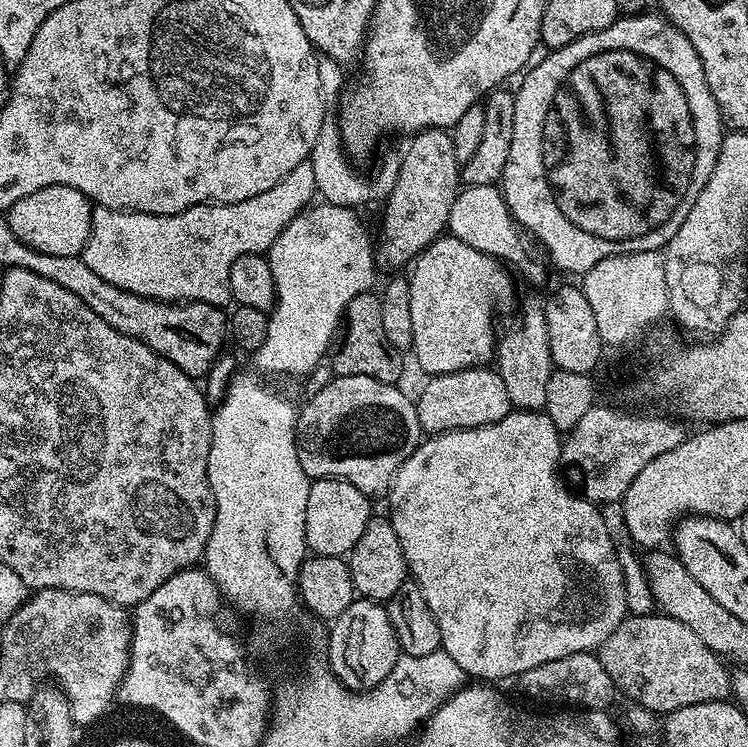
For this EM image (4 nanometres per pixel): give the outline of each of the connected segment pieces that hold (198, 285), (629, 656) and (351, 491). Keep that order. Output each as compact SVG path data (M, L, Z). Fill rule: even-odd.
M195 204L186 210L182 210L178 214L170 214L169 216L146 214L145 212L119 212L113 208L96 206L92 209L92 229L88 235L88 241L86 242L82 255L86 266L90 266L90 270L94 270L94 274L98 274L106 282L110 282L130 294L143 296L146 300L154 300L157 302L187 302L197 300L198 302L224 306L227 305L230 300L228 275L224 273L224 264L208 264L208 224L204 224L204 228L200 228L200 224L204 224L204 220L200 220L200 204Z
M663 614L651 616L625 615L624 621L614 629L607 638L600 643L598 649L599 660L606 668L606 674L615 682L617 689L632 699L633 705L646 708L649 712L667 714L678 710L682 706L691 706L695 703L728 700L732 690L732 678L725 661L717 656L690 626L682 626L674 618Z
M312 480L310 498L306 498L306 542L307 551L318 556L347 557L354 542L362 538L369 520L374 515L373 501L358 486L345 480Z

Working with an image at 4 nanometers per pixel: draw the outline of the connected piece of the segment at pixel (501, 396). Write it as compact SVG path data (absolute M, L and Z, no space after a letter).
M495 367L467 368L461 372L433 376L427 382L429 384L420 392L420 400L418 396L415 401L420 426L425 433L439 434L457 432L459 428L481 428L498 422L513 411L506 394L506 382L502 382Z

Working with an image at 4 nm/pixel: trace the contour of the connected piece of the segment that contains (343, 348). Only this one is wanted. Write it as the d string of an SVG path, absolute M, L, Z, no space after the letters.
M372 290L358 294L346 306L342 331L330 352L333 373L336 376L373 376L383 384L396 384L404 372L403 358L402 352L386 338L379 295Z

